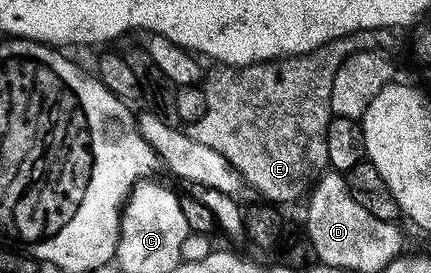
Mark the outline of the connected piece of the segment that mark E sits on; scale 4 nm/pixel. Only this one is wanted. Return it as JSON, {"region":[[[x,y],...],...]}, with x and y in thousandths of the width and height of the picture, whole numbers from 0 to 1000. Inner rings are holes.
{"region":[[[856,103],[854,110],[835,110],[833,117],[819,117],[805,132],[780,139],[770,154],[754,161],[749,176],[735,176],[731,190],[717,190],[715,198],[666,205],[652,220],[617,220],[610,234],[578,234],[564,249],[538,249],[531,242],[499,245],[492,374],[480,377],[478,399],[473,403],[473,432],[464,432],[450,454],[439,458],[439,491],[455,520],[473,520],[473,535],[485,535],[492,549],[501,549],[501,564],[520,564],[520,579],[559,637],[564,663],[568,663],[578,685],[582,674],[582,681],[608,714],[601,722],[606,722],[610,736],[624,740],[629,751],[638,755],[673,747],[680,733],[691,729],[698,736],[703,722],[722,700],[724,678],[735,663],[738,648],[749,641],[761,615],[761,462],[770,436],[763,359],[768,355],[770,308],[780,256],[787,256],[791,234],[821,190],[879,183],[879,190],[898,198],[912,194],[912,176],[923,161],[923,147],[914,132],[921,128],[903,103]]]}

